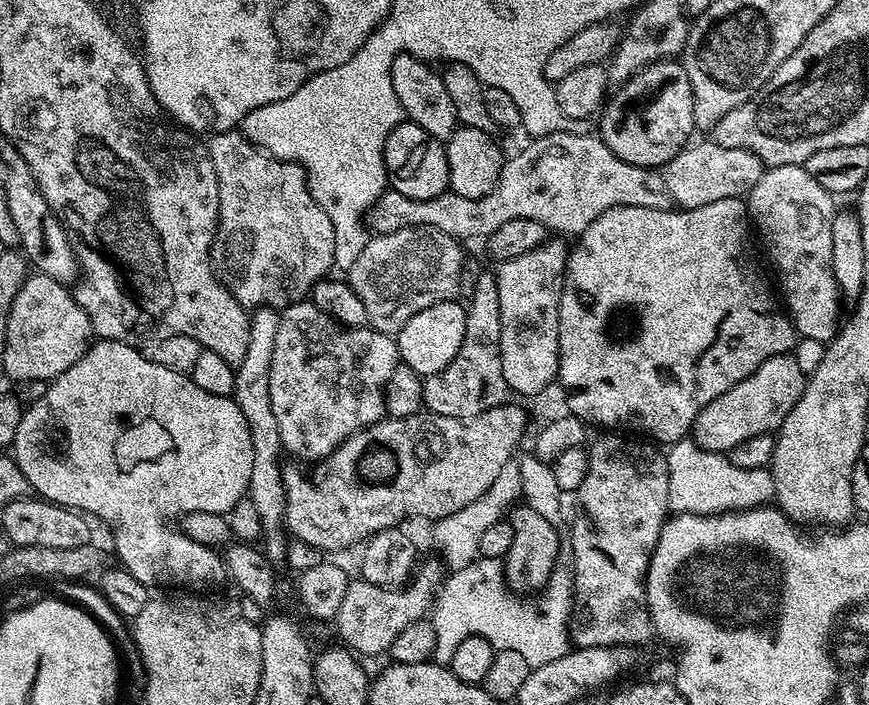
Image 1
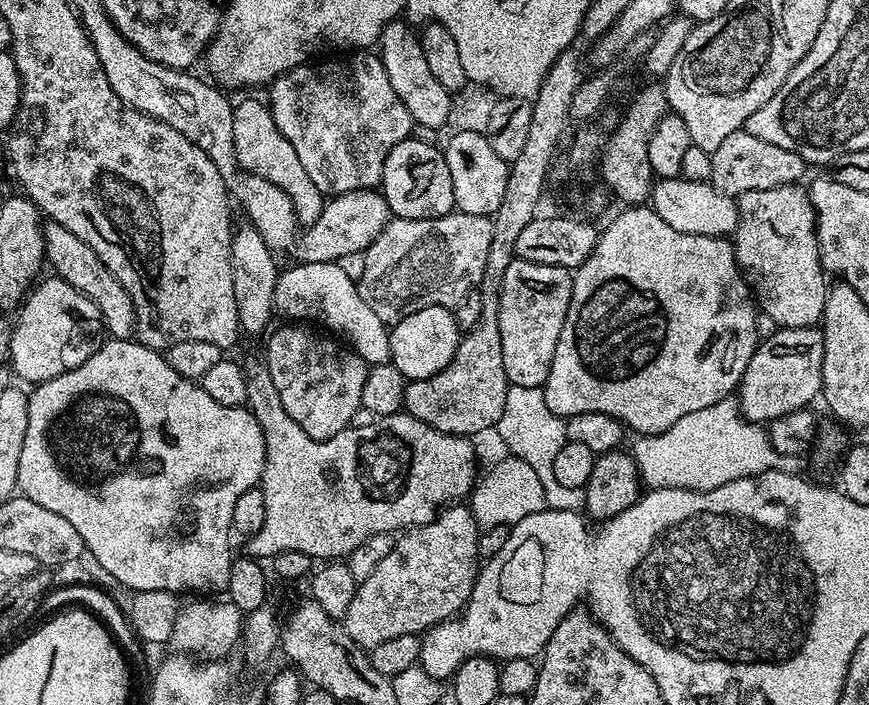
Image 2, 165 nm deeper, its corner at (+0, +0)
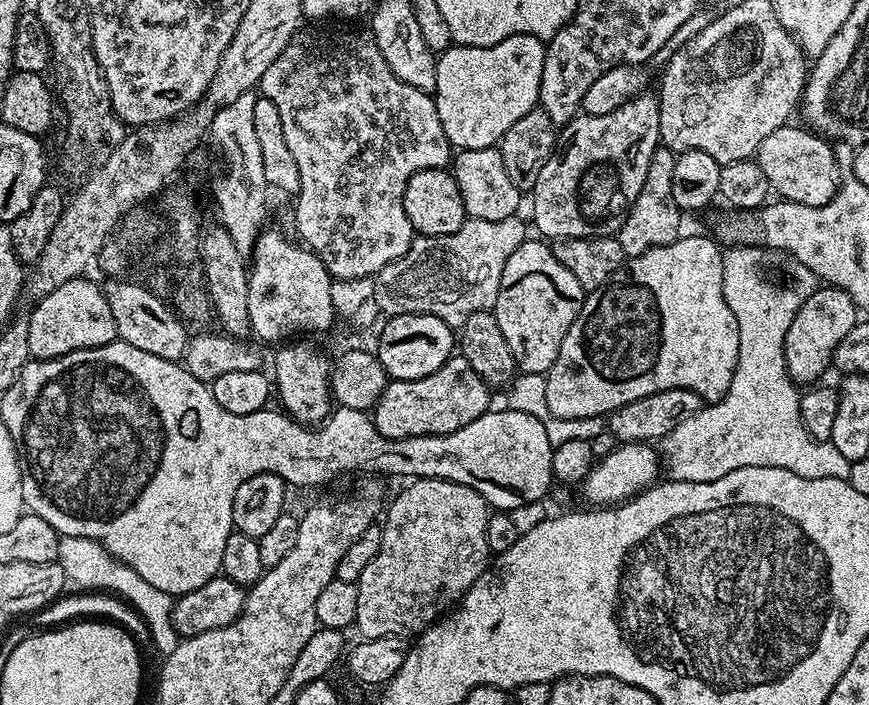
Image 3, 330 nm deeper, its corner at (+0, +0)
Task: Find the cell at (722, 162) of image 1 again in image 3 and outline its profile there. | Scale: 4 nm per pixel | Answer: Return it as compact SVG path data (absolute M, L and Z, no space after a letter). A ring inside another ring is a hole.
M792 127L774 130L774 134L770 134L760 143L754 159L766 174L769 189L775 195L777 192L781 201L802 206L826 206L826 202L836 197L842 183L840 164L836 161L835 150L832 149L835 147L825 137L807 127Z

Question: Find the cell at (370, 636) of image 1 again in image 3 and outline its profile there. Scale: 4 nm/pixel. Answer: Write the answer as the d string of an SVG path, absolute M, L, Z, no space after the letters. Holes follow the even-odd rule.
M416 478L413 479L409 484L412 485L410 485L409 488L402 489L401 492L393 498L392 505L390 505L389 508L386 508L386 511L383 513L382 520L385 520L385 524L382 524L382 531L380 533L380 549L378 550L378 554L374 559L371 560L371 562L369 562L369 564L366 566L366 570L362 570L360 579L355 583L356 589L358 590L358 614L356 615L354 628L355 631L358 630L361 632L359 635L365 640L369 640L370 638L386 638L387 636L402 636L405 638L412 638L423 632L424 629L432 627L432 625L436 623L438 617L441 615L442 609L440 609L440 607L442 607L444 603L448 603L448 606L455 606L459 604L460 601L464 599L464 595L466 595L466 593L468 593L470 590L470 586L474 586L476 579L478 579L480 575L483 574L485 568L489 567L490 564L490 553L488 551L488 543L486 542L486 522L488 521L488 517L490 515L490 506L486 501L484 501L482 494L478 494L474 490L470 490L470 486L462 486L458 482L450 482L449 480L421 480Z

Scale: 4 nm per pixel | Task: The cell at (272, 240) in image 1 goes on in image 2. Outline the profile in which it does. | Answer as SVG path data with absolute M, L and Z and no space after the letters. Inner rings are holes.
M244 100L233 107L234 114L234 150L238 154L238 162L244 167L245 172L253 172L270 182L274 182L294 202L297 213L300 217L301 225L307 226L315 223L322 214L326 203L325 193L318 190L318 186L306 174L306 169L302 167L302 162L286 142L282 130L272 117L271 107L260 100Z

